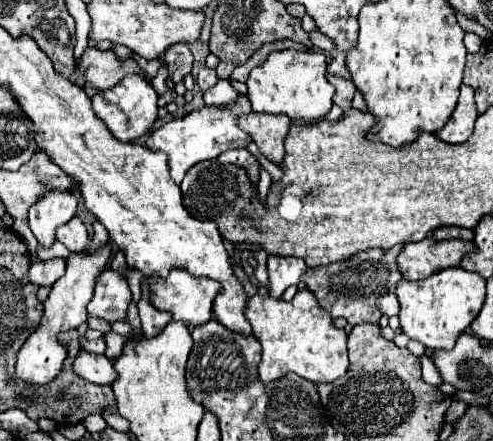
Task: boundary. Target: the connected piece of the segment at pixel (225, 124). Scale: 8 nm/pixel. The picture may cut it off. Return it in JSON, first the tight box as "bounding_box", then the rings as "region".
{"bounding_box":[147,94,253,184],"region":[[[247,94],[237,96],[231,104],[223,106],[205,106],[201,110],[193,110],[183,118],[177,118],[173,122],[167,122],[165,126],[157,128],[149,140],[147,148],[151,150],[163,150],[169,156],[169,170],[171,178],[181,184],[185,172],[195,166],[201,160],[213,160],[221,152],[227,152],[231,148],[247,148],[253,140],[245,130],[239,130],[239,118],[243,114],[251,112],[251,104]]]}

